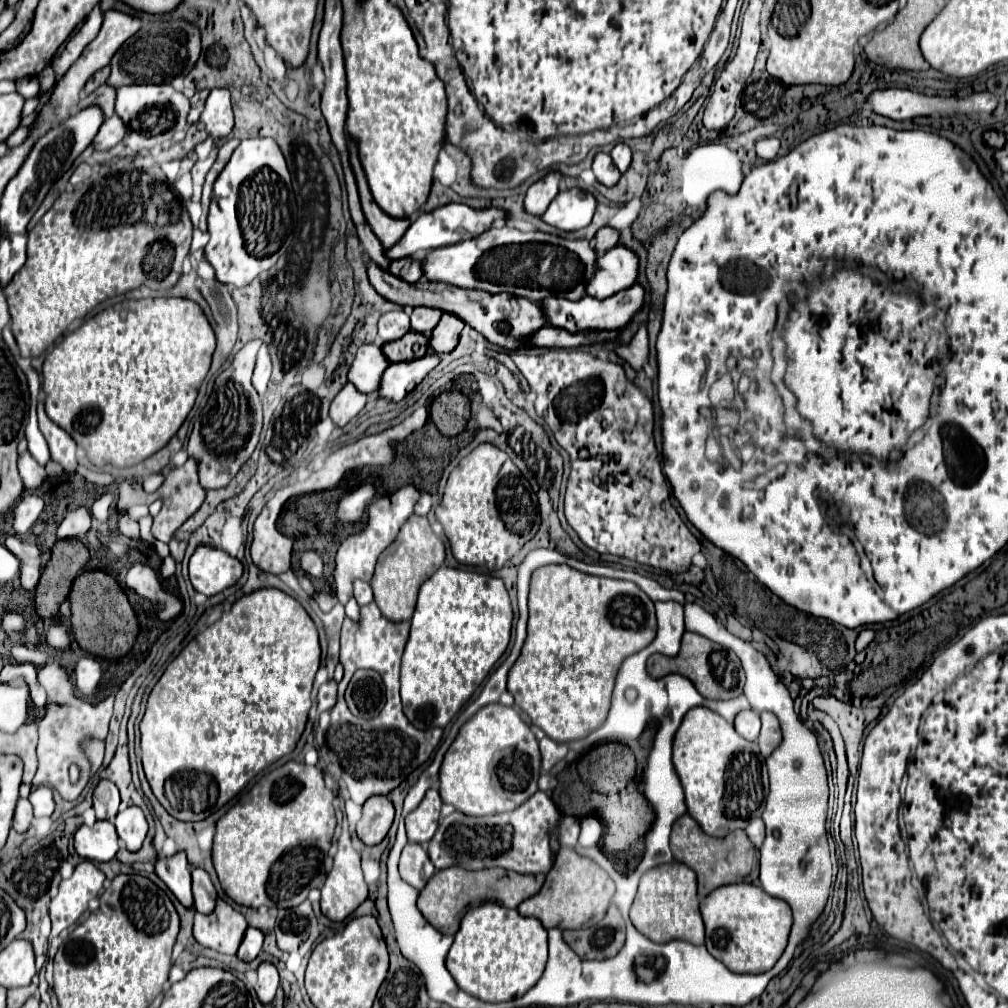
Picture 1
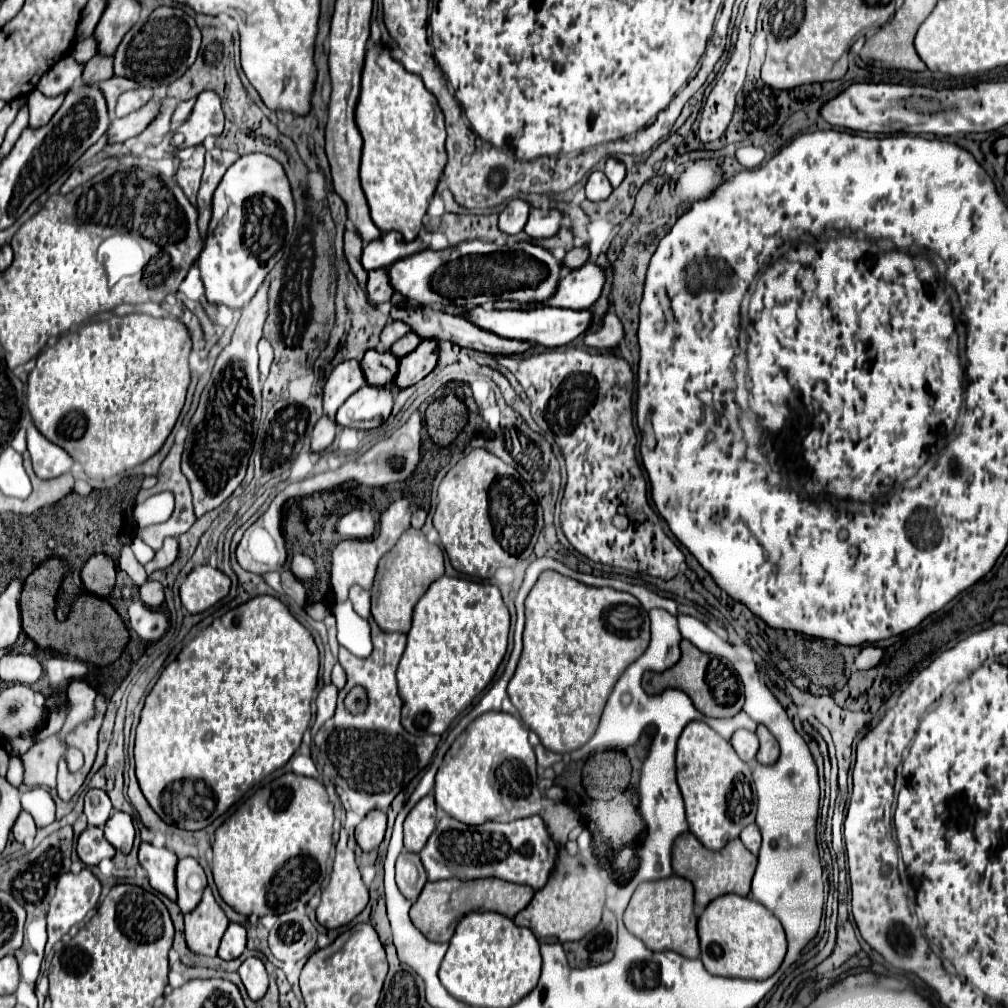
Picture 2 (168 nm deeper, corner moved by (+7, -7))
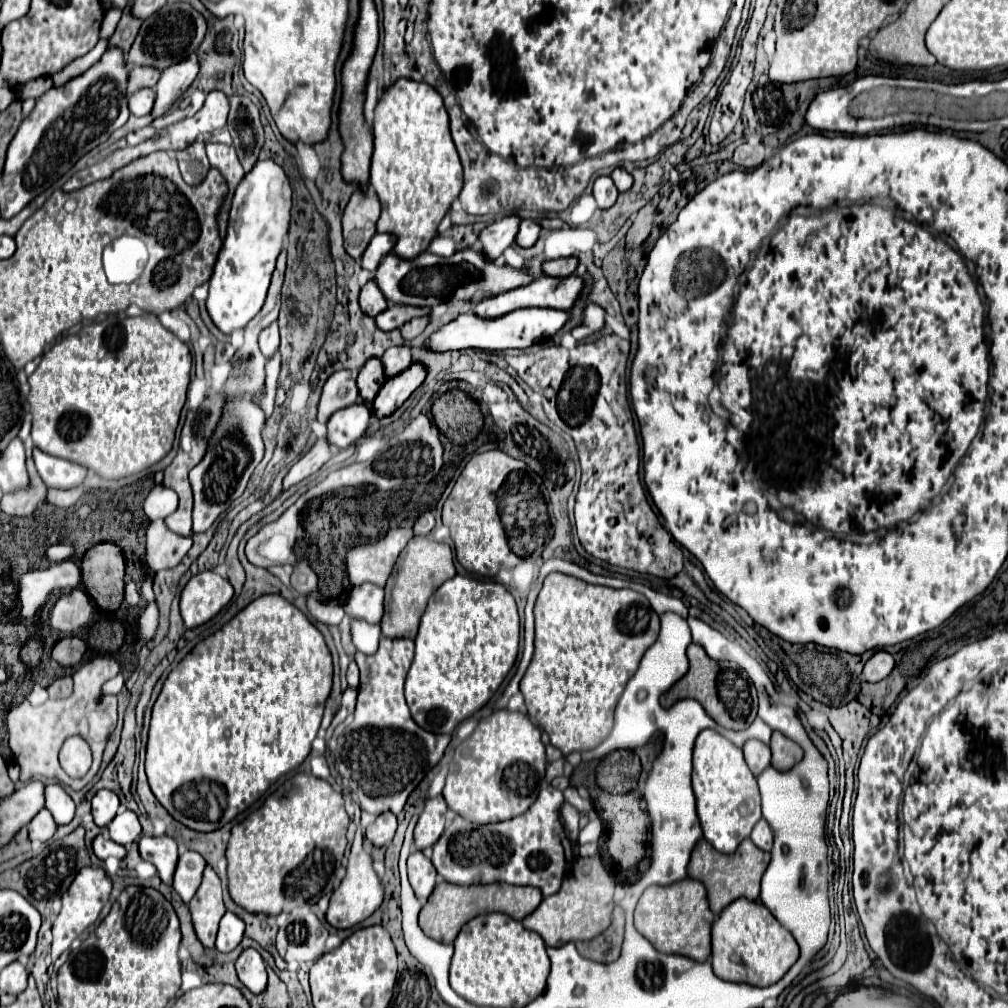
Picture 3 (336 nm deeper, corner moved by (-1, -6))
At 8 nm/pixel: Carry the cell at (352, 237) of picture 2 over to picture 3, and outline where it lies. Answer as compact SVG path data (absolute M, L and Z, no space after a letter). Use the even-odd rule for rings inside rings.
M358 187L342 215L342 235L344 249L350 257L360 259L362 251L368 247L376 233L376 221L380 215L380 203L372 189Z

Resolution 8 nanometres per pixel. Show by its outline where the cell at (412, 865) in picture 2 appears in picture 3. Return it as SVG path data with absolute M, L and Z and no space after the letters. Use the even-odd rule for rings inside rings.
M414 851L408 857L408 879L410 879L410 885L416 893L416 897L424 903L430 897L430 893L434 891L436 871L434 871L432 861L426 859L420 851Z

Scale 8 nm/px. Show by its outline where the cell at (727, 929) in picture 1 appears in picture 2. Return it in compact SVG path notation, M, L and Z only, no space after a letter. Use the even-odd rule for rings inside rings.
M724 894L716 900L712 900L704 912L698 918L698 936L700 936L700 948L702 956L700 960L704 962L706 970L716 976L728 976L728 978L754 978L754 980L764 980L770 978L778 966L784 960L786 954L786 936L780 920L760 902L738 896L738 894Z

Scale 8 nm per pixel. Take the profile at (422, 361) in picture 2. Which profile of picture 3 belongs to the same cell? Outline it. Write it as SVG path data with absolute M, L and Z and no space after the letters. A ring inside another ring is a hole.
M414 363L410 369L398 375L398 379L388 379L372 401L374 417L382 419L386 415L392 415L412 395L412 391L422 385L424 377L426 369L420 363Z

